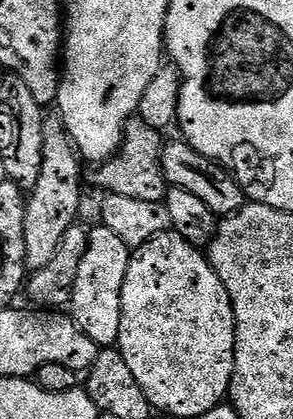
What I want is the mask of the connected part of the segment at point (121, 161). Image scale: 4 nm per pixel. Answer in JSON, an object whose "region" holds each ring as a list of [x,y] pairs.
{"region":[[[140,115],[130,117],[125,124],[125,136],[121,138],[121,147],[116,154],[104,163],[96,166],[97,174],[93,181],[106,194],[127,195],[127,199],[143,199],[146,203],[162,203],[167,186],[161,166],[161,147],[163,137],[158,130],[146,124]]]}

